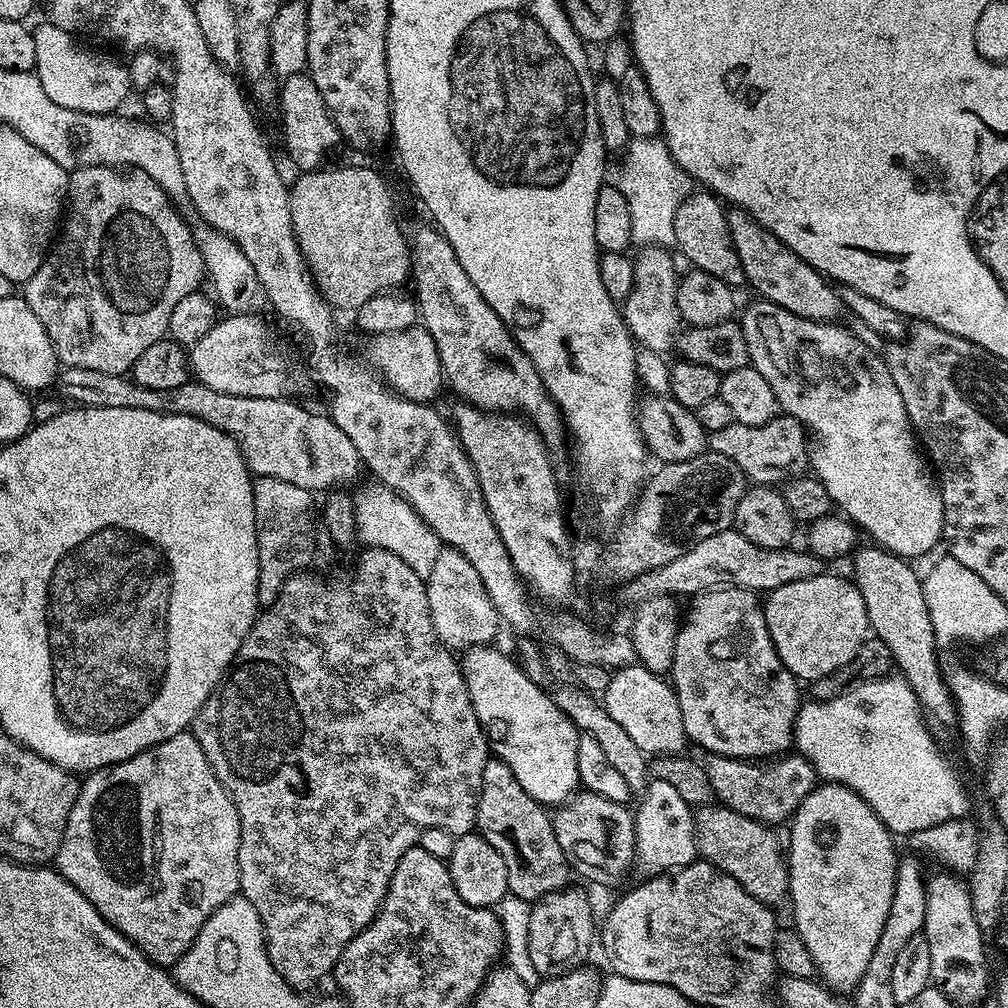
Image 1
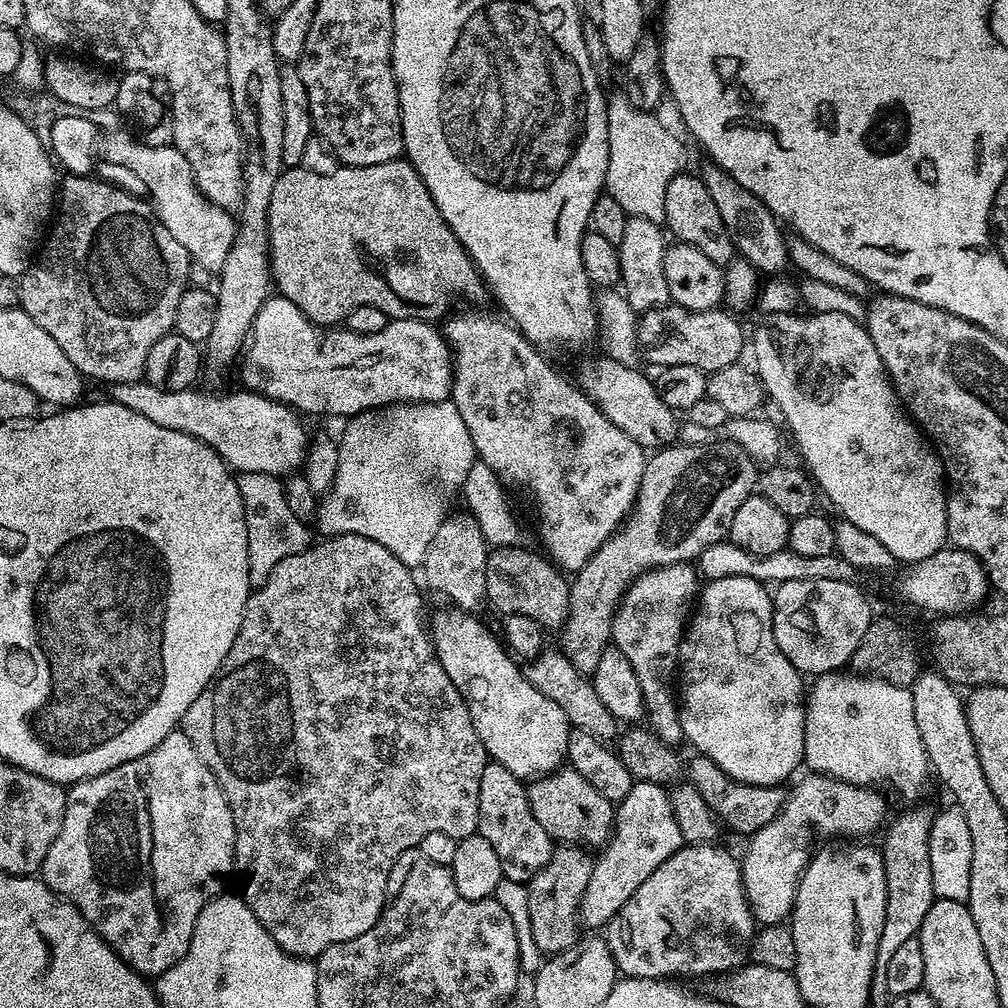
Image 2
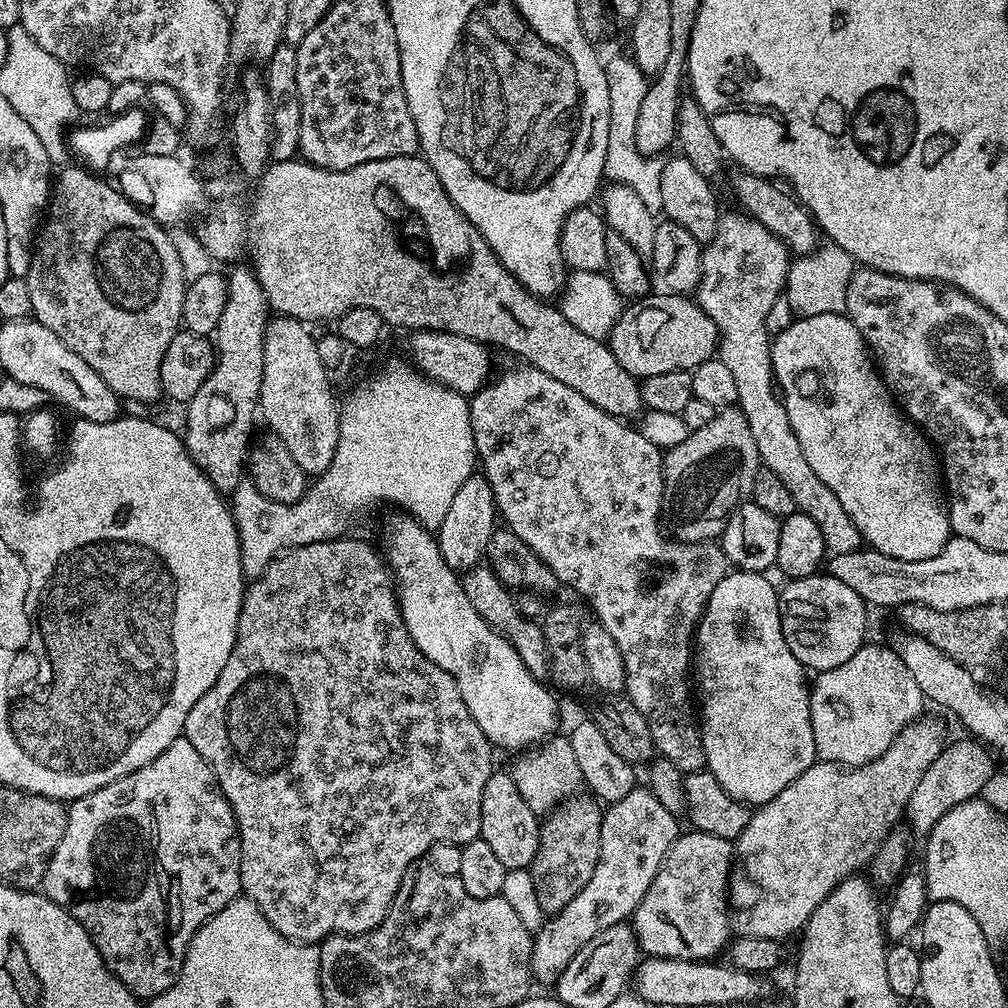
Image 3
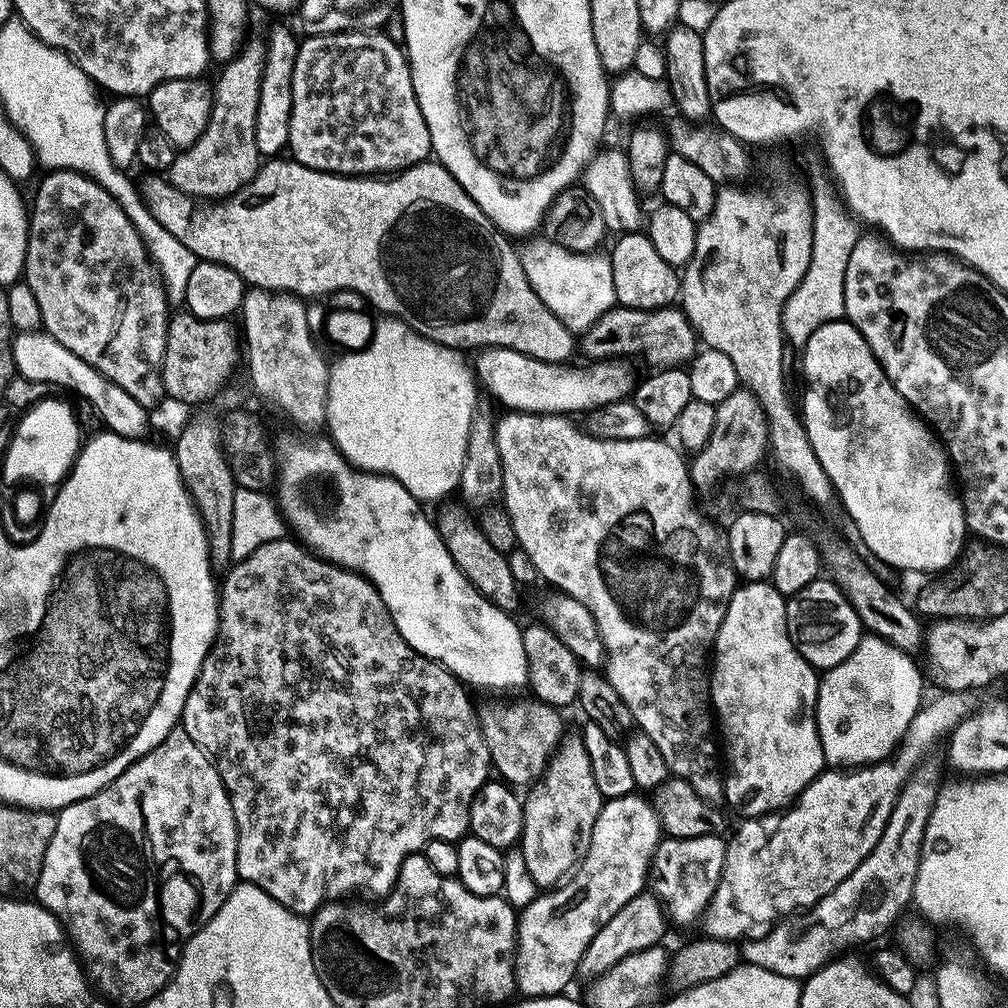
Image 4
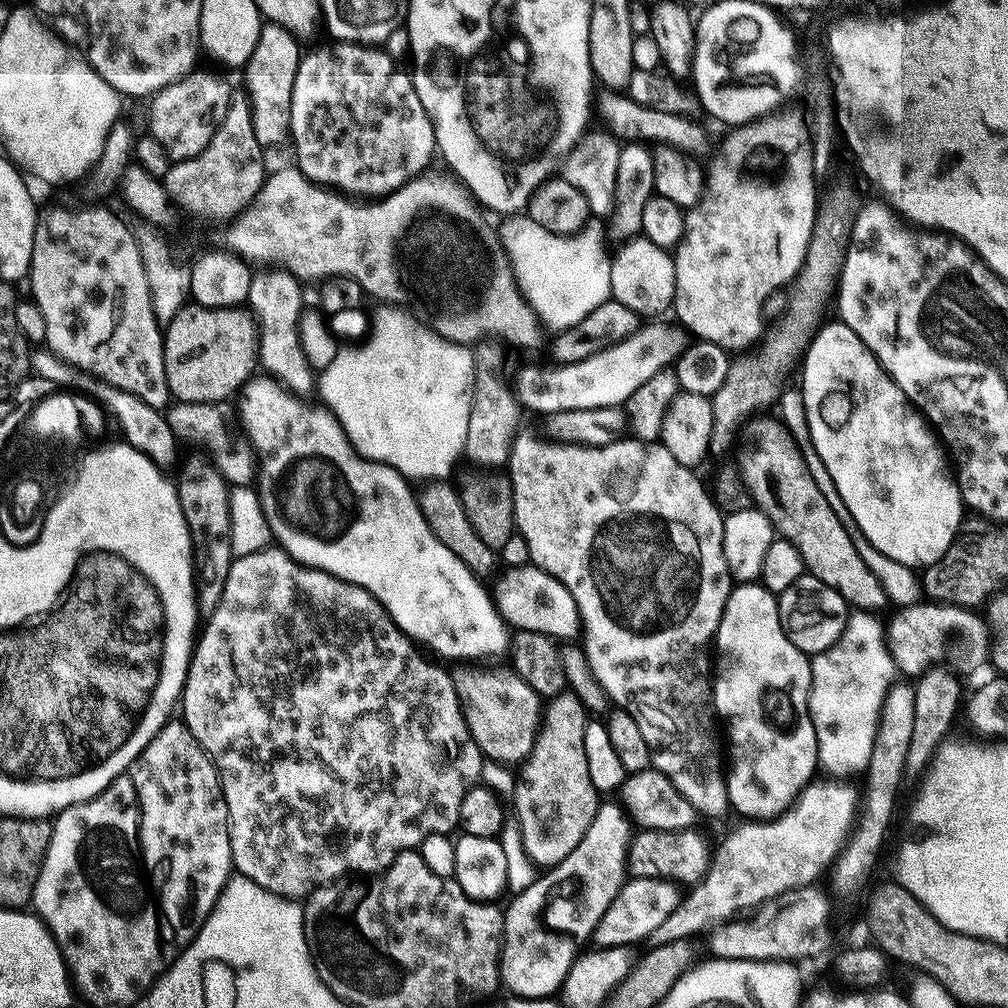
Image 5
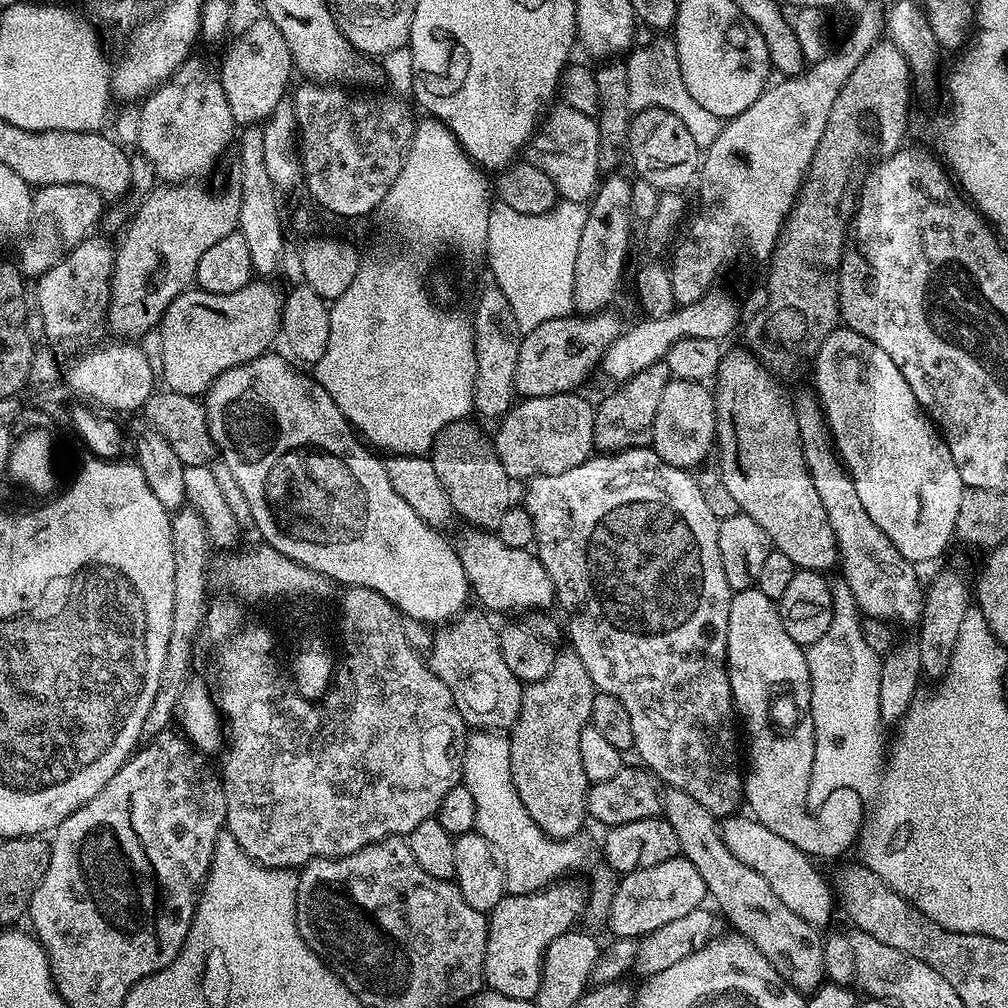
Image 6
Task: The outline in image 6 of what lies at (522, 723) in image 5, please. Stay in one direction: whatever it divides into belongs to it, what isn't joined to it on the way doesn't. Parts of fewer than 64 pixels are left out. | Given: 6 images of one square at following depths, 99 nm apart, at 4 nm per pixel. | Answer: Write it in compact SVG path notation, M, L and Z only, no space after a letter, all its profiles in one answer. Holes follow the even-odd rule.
M471 610L465 611L463 614L455 617L451 622L445 623L436 632L436 637L432 640L432 660L430 656L430 667L432 672L436 676L442 678L442 682L445 686L452 691L452 695L455 696L457 704L463 709L463 714L465 721L471 722L472 720L476 723L475 727L480 730L508 730L511 729L512 725L516 723L518 714L520 713L520 707L522 706L522 694L524 693L522 687L522 681L510 670L510 666L506 666L506 658L502 658L502 646L500 645L500 633L498 631L497 625L492 625L486 617L483 616L485 613L471 612Z

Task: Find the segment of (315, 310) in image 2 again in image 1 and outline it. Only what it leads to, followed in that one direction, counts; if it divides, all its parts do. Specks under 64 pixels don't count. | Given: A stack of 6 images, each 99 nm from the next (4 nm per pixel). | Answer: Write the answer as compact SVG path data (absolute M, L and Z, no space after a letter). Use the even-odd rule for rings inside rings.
M325 167L323 170L315 172L305 172L297 175L298 178L296 181L291 181L288 193L290 222L296 235L296 241L300 247L300 253L304 255L304 261L308 263L308 270L315 279L320 295L332 305L333 309L350 308L350 310L357 310L370 302L371 299L374 299L374 297L399 289L399 284L403 280L407 281L409 279L412 271L412 254L405 229L400 229L400 220L396 217L396 200L392 197L392 188L388 185L387 178L382 173L375 172L372 168L327 168Z

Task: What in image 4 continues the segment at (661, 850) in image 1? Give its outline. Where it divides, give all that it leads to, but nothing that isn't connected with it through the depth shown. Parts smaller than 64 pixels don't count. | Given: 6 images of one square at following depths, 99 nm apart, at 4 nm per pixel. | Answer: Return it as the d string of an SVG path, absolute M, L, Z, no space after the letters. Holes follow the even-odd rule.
M640 794L630 796L619 796L605 803L604 809L598 814L598 822L594 822L594 830L590 838L590 846L588 852L581 858L579 864L576 865L574 871L559 886L553 887L551 890L540 894L540 897L529 899L528 903L523 905L522 911L518 916L516 925L516 986L519 995L524 998L558 996L565 991L564 987L572 980L572 975L577 975L580 959L586 950L586 946L590 946L590 942L594 938L597 928L601 924L610 922L610 918L614 914L618 914L618 910L622 910L622 906L626 906L626 902L630 902L635 896L641 895L645 891L646 881L650 876L650 865L652 856L656 853L656 845L662 839L662 829L660 826L660 817L656 815L655 807L651 803L648 804L643 800Z

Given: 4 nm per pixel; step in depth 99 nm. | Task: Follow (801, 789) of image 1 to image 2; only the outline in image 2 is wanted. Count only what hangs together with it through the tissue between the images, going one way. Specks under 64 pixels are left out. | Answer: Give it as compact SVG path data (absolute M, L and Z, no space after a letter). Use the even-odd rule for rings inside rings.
M699 754L693 757L690 782L696 787L698 794L706 798L706 806L710 806L716 819L727 831L729 828L730 831L741 832L744 838L748 838L752 833L762 830L762 826L774 822L774 818L782 810L786 799L785 789L781 785L754 786L746 782L731 780L722 770L722 766L718 766L718 762L710 762L710 758Z

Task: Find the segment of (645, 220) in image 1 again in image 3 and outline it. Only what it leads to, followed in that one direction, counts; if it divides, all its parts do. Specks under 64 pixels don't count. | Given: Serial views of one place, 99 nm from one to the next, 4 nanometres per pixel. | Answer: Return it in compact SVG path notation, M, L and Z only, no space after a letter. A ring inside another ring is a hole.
M627 55L624 56L616 56L609 61L606 60L604 64L606 86L610 97L610 131L604 173L609 181L630 186L645 203L647 209L658 212L662 210L661 178L664 160L657 156L644 156L637 150L636 142L636 117L646 96L649 81L635 60Z

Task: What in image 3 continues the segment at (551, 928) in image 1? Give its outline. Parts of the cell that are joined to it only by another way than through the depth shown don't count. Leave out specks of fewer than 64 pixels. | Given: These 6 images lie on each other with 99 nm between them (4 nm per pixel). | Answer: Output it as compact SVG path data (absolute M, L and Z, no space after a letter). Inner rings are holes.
M573 794L562 803L557 804L551 812L543 817L540 826L540 841L532 858L530 871L536 899L540 901L540 907L545 913L554 914L564 908L570 900L582 888L590 878L596 863L600 861L600 818L602 808L591 795Z

